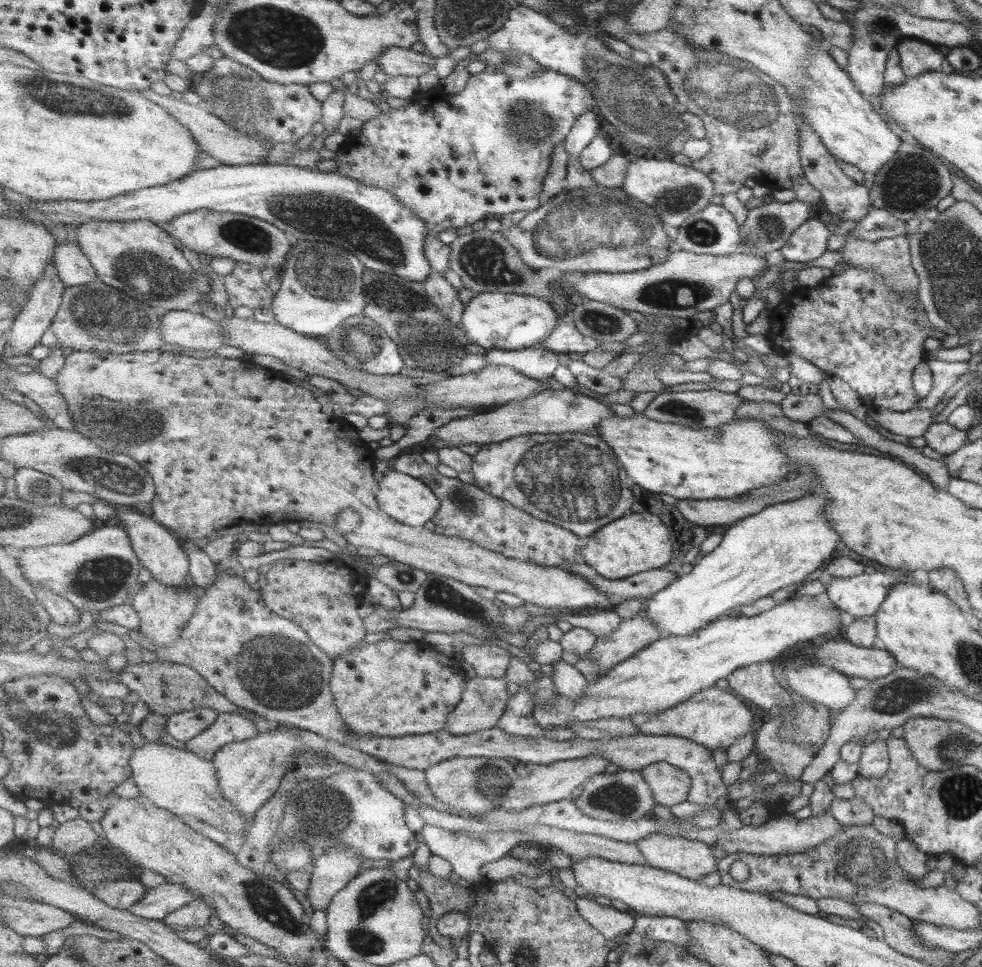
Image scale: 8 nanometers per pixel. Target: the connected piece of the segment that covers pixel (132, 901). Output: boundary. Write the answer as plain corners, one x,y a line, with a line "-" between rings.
114,880
96,884
94,894
114,908
129,909
145,899
149,894
149,888
142,881

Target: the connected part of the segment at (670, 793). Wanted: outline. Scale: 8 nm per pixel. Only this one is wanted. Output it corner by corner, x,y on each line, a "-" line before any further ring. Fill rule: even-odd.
658,762
642,770
658,803
672,807
689,800
693,778
683,768
669,762

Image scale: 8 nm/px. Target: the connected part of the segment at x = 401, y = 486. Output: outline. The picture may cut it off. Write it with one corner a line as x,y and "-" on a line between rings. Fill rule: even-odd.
395,469
381,480
377,496
386,513
414,527
426,526
442,510
441,498
426,482

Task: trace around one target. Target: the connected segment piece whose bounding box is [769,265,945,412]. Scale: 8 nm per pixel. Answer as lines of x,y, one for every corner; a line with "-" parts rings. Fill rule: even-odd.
846,265
846,272
833,274
814,287
802,287
793,295
771,309
772,344
784,348
786,352
800,356
830,375
836,375
847,382
861,398
867,409
884,407
894,412
906,412
917,408
919,396
913,389
913,370
925,359
924,341
929,336
944,338
944,333
936,328
927,317
925,309
915,311
908,303
899,299
891,286
874,272

